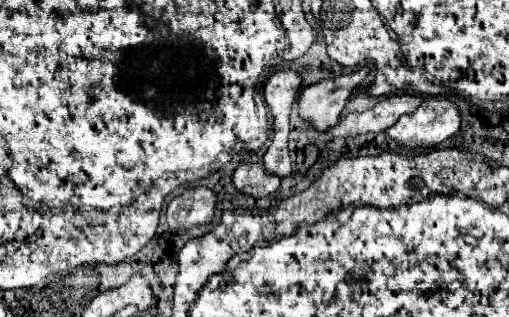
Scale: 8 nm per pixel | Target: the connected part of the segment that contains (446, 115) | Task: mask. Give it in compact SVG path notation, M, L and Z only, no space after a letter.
M427 98L413 114L401 116L387 132L403 146L417 148L419 144L439 144L455 136L459 128L461 112L451 100Z

